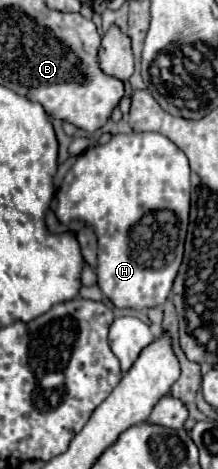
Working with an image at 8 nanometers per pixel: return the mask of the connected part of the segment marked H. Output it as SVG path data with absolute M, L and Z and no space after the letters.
M129 133L113 135L105 145L87 149L67 171L57 193L57 219L67 225L73 219L89 225L97 235L99 289L115 307L149 309L167 301L175 275L183 259L183 243L189 223L189 163L185 153L161 133Z

